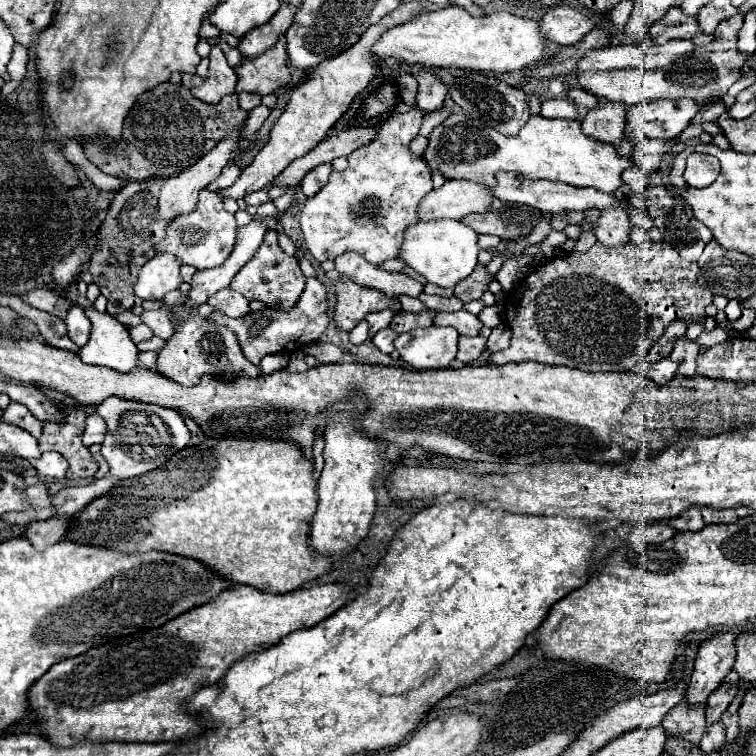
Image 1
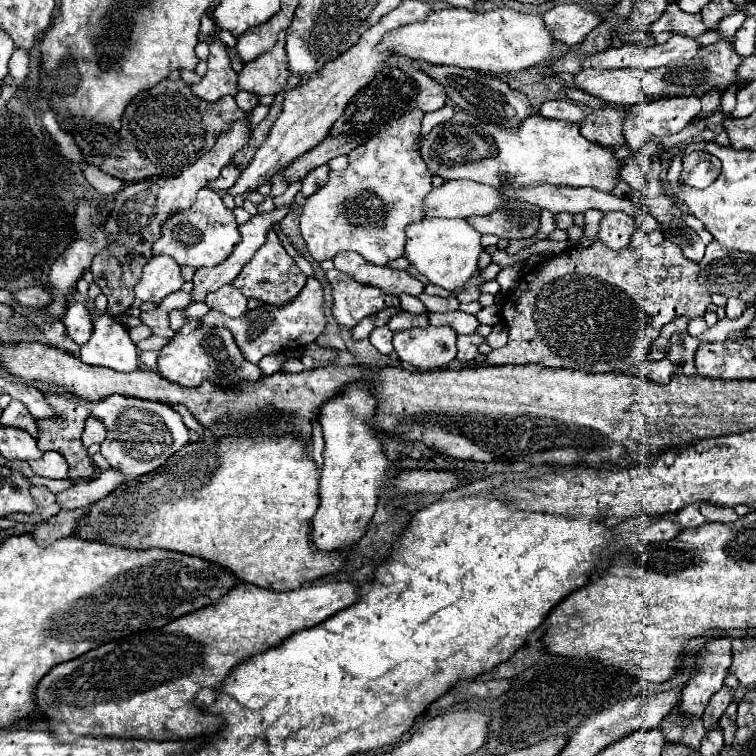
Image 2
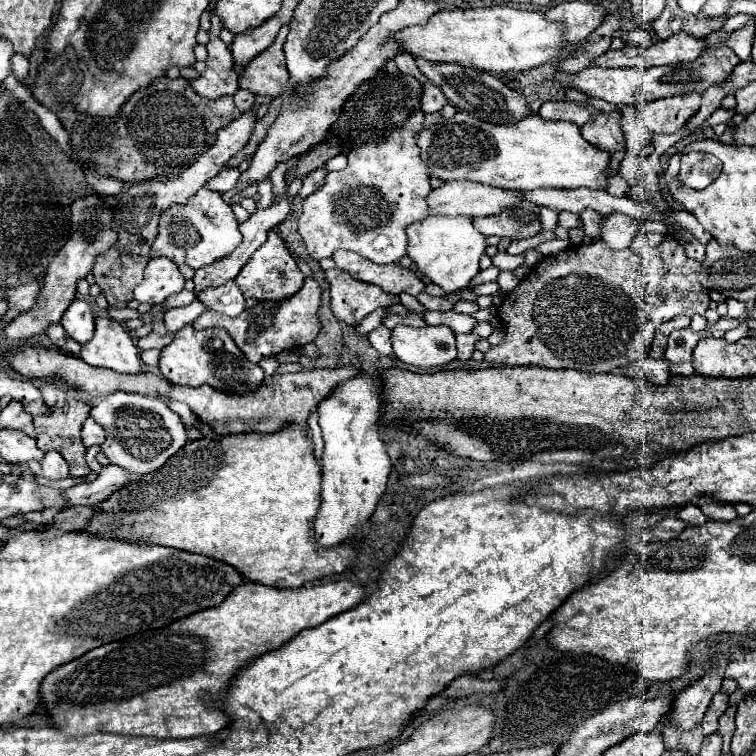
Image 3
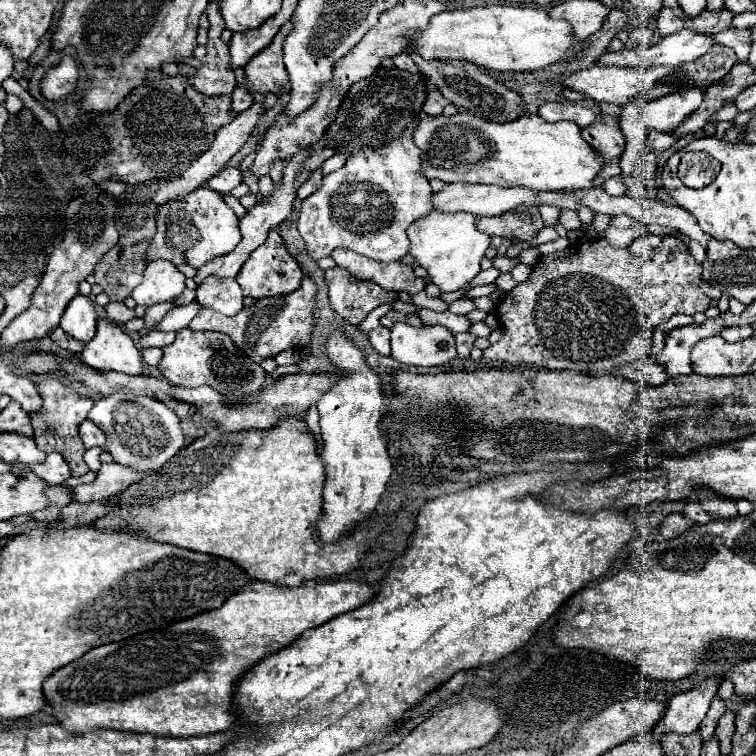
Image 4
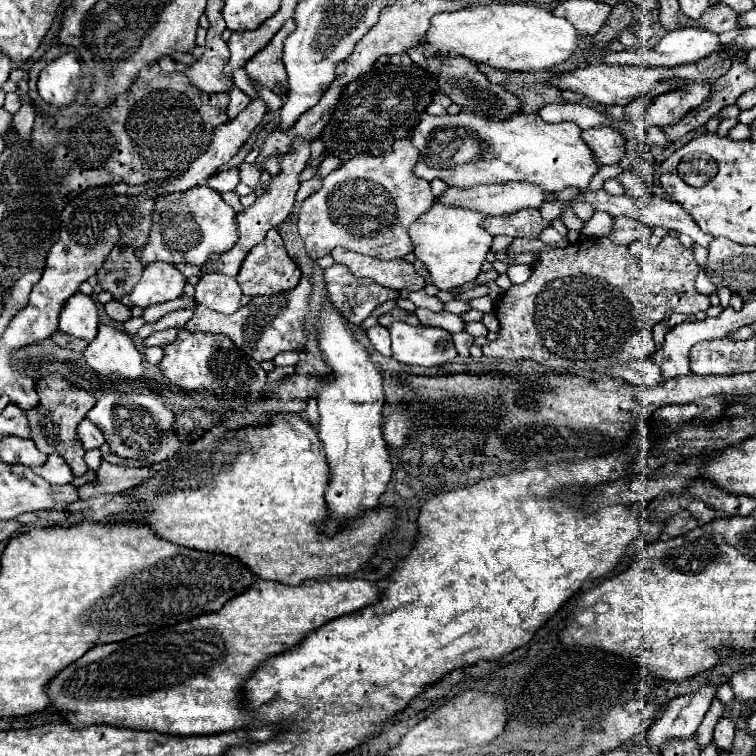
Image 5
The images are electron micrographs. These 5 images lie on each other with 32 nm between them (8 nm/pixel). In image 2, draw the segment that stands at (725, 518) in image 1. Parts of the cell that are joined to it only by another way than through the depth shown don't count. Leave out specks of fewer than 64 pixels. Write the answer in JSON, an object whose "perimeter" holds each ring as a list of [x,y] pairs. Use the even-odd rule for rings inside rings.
{"perimeter":[[[698,504],[702,516],[706,518],[706,522],[734,522],[738,520],[738,514],[734,512],[734,508],[724,508],[724,506],[714,506],[714,504]]]}

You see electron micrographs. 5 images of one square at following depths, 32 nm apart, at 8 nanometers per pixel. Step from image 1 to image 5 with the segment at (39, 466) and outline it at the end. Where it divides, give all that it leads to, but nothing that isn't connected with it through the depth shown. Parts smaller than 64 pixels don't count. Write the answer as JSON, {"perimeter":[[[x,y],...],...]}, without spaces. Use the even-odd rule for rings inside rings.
{"perimeter":[[[48,456],[46,464],[42,464],[40,468],[34,468],[34,472],[44,480],[48,480],[50,484],[70,484],[74,480],[72,470],[68,468],[62,456]]]}

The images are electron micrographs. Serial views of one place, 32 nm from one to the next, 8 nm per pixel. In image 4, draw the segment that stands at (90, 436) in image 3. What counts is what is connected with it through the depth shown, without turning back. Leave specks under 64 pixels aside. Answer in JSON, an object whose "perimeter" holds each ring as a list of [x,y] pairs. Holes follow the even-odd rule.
{"perimeter":[[[84,420],[84,422],[80,424],[80,438],[82,438],[82,442],[84,442],[86,448],[102,446],[102,444],[106,442],[104,432],[102,432],[96,424],[92,424],[92,420]]]}

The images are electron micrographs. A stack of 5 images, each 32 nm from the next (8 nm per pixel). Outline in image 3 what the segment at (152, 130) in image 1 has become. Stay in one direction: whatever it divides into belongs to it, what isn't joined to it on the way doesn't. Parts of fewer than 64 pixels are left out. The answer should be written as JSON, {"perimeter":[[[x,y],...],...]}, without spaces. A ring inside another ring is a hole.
{"perimeter":[[[44,62],[30,90],[42,106],[50,108],[60,118],[64,130],[70,134],[70,148],[76,154],[72,162],[84,172],[96,172],[96,176],[110,176],[128,184],[152,178],[178,178],[184,168],[214,144],[216,132],[240,116],[232,96],[208,100],[196,94],[182,76],[174,80],[160,76],[150,86],[136,90],[122,104],[118,116],[94,118],[78,112],[70,102],[62,104],[60,100],[52,100],[52,96],[44,92],[44,80],[48,80],[50,72],[52,66]]]}

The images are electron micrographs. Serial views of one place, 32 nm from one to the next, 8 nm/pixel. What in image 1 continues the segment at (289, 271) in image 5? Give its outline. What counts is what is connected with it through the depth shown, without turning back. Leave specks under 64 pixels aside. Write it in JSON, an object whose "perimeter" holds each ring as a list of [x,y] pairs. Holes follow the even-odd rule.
{"perimeter":[[[268,230],[268,236],[264,236],[264,244],[256,250],[256,256],[244,264],[244,268],[234,276],[232,288],[244,294],[248,300],[260,300],[272,308],[292,308],[296,304],[300,292],[304,290],[306,276],[302,274],[296,258],[290,258],[278,244],[278,234],[274,230]]]}

